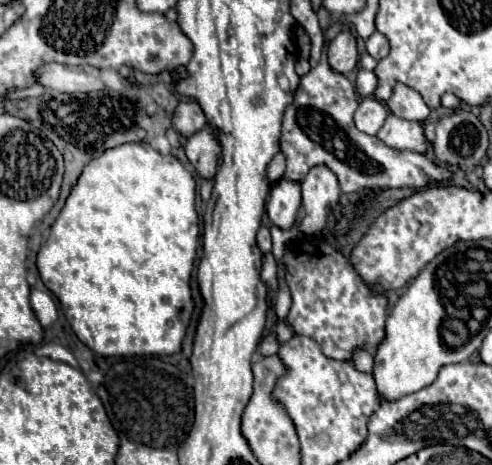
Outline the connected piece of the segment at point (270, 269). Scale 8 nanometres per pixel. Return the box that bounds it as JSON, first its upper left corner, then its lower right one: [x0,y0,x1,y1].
[262,253,278,289]

